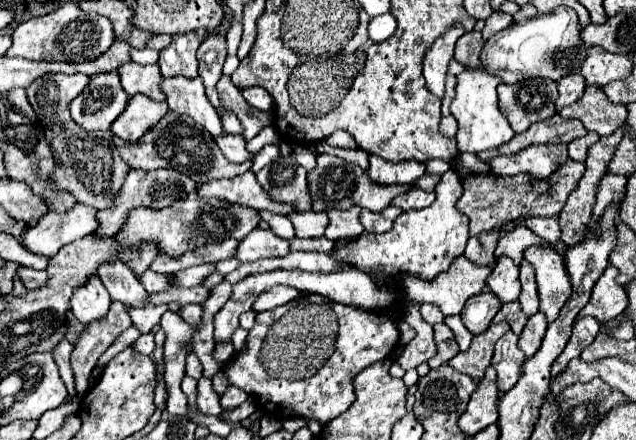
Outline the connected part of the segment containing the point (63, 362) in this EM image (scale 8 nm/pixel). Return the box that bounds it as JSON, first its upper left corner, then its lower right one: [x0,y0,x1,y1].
[52,338,76,396]

